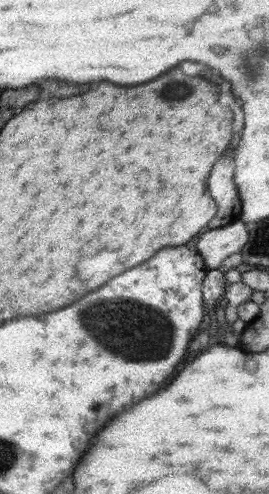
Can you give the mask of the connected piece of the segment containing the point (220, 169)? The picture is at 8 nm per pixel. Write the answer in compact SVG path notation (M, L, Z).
M224 158L222 162L218 162L218 166L214 166L214 174L210 174L210 192L218 202L218 218L210 222L210 228L232 224L242 214L234 168L237 168L234 166L234 160Z

